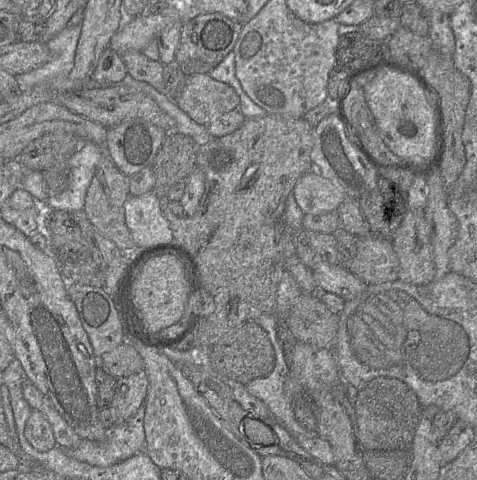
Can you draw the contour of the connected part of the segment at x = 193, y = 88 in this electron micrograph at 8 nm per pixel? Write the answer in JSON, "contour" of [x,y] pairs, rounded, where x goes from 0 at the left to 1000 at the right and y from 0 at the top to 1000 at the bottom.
{"contour":[[[438,154],[392,160],[379,198],[363,210],[413,258],[434,265],[463,240],[499,227],[503,204],[480,177],[449,167]]]}

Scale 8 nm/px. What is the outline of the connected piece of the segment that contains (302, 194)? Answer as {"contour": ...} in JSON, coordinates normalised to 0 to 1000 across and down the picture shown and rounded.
{"contour":[[[656,354],[625,373],[614,406],[637,446],[660,448],[706,440],[730,415],[713,390]]]}

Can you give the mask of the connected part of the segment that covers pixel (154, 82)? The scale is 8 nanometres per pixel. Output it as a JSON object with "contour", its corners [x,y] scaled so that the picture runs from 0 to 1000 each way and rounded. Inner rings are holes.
{"contour":[[[266,106],[254,119],[275,163],[304,171],[342,194],[344,135],[335,127],[314,125],[294,106]]]}

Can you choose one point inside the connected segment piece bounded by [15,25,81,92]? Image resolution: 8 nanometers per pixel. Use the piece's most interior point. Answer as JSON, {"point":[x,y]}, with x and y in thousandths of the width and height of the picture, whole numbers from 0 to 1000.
{"point":[130,98]}

